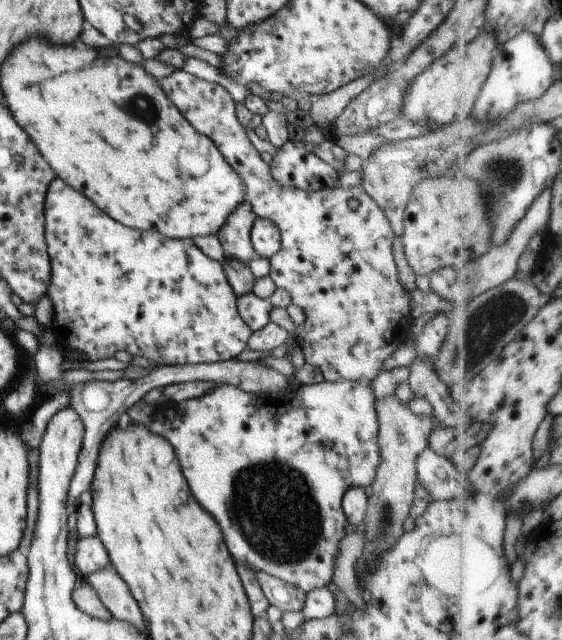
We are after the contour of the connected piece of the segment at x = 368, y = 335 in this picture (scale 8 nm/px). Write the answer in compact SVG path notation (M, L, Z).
M183 69L175 70L170 76L158 80L158 84L180 110L180 114L200 134L208 136L216 144L226 162L242 178L246 192L244 198L254 208L256 217L276 224L281 234L281 246L270 258L269 275L276 288L286 290L290 294L290 302L300 306L306 316L304 324L300 326L302 334L297 340L305 362L319 368L328 382L360 382L372 389L374 378L385 370L384 363L410 337L410 327L413 324L411 292L398 279L392 254L395 234L386 214L366 194L362 185L314 192L280 186L272 176L271 166L262 160L261 154L248 140L247 131L236 117L236 103L223 85L198 78Z

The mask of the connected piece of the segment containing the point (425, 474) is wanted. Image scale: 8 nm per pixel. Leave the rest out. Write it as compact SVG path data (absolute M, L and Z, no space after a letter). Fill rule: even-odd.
M429 446L418 454L415 467L418 480L431 500L469 499L474 495L471 471L457 469Z

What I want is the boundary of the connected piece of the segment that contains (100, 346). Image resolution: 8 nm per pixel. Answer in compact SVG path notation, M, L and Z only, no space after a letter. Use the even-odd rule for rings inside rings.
M60 177L52 180L52 184L48 187L44 203L44 214L45 240L52 268L51 282L47 292L47 296L52 300L55 312L52 329L56 332L56 341L70 348L71 360L72 362L75 361L75 365L85 360L96 362L96 360L114 358L115 354L120 350L133 354L135 357L148 358L148 360L152 360L156 364L164 365L195 365L230 361L240 356L246 350L248 340L250 340L253 332L238 312L238 305L236 304L237 295L230 286L228 278L226 278L224 267L222 263L206 256L194 244L193 239L172 240L172 238L162 236L156 230L128 228L120 224L120 222L116 222L107 214L98 212L98 208L86 196L82 196L78 190L70 188Z

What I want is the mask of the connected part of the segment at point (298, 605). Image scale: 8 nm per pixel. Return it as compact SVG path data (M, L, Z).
M254 567L253 569L263 593L272 606L276 606L282 612L288 610L296 612L304 608L307 592L302 592L300 588L296 588L260 568Z

